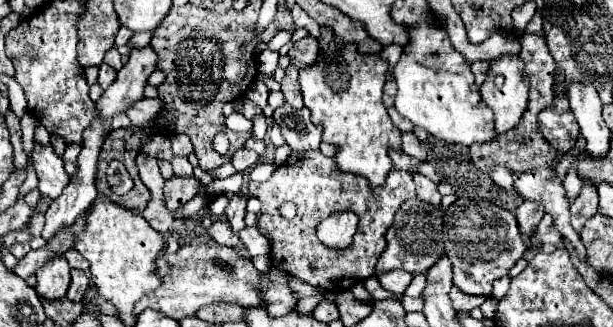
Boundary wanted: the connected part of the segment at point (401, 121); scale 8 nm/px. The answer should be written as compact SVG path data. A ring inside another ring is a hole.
M390 107L390 109L388 109L388 115L390 115L392 123L394 123L400 131L412 131L412 129L414 129L412 121L408 121L406 117L400 117L400 113L398 113L394 107Z

